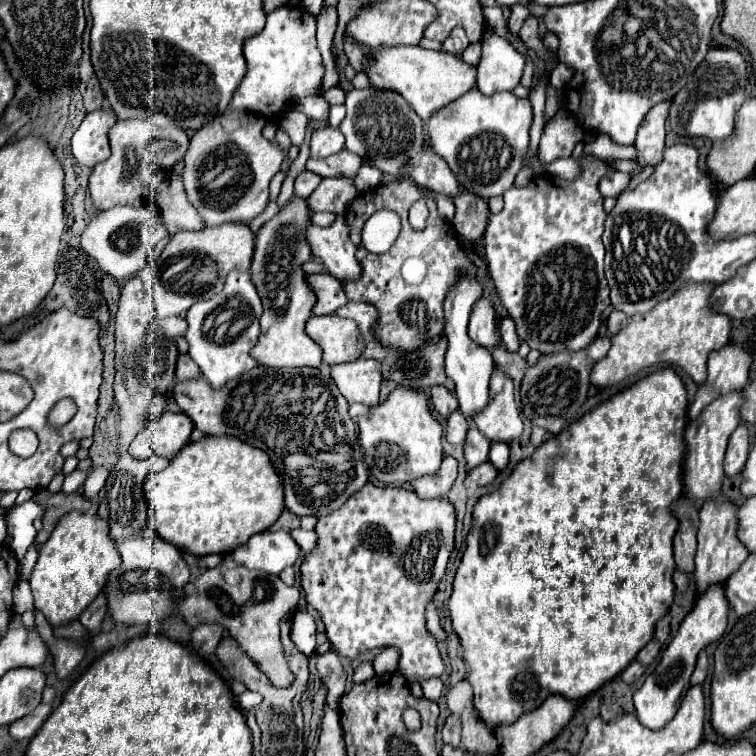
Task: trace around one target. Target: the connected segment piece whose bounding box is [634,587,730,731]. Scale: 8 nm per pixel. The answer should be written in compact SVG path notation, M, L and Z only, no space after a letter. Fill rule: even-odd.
M712 587L712 591L708 591L708 595L700 595L694 609L686 615L680 629L676 631L676 635L670 639L668 647L664 649L656 671L650 673L644 679L642 687L634 693L636 717L640 719L642 725L646 725L654 731L660 731L676 715L682 691L686 691L690 687L690 675L694 671L696 657L708 643L720 639L720 635L724 633L728 609L730 607L728 607L728 601L724 599L724 587Z

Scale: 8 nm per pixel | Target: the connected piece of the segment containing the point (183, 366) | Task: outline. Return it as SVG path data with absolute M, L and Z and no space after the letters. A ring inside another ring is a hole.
M178 353L176 379L194 379L198 375L200 375L200 371L198 371L196 363L190 359L190 355L188 353Z

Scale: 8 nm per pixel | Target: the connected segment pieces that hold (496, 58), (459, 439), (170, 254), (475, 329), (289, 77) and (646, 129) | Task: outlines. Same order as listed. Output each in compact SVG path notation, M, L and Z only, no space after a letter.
M490 35L482 41L482 57L476 65L476 87L484 95L492 95L496 91L512 91L524 71L526 59L498 35Z
M454 411L454 413L448 417L448 425L446 425L446 441L452 443L452 445L464 443L466 433L468 433L468 421L464 419L464 415L462 415L460 411Z
M222 223L204 231L178 231L170 237L162 255L154 261L156 281L146 281L154 299L156 315L170 317L188 311L196 301L210 299L224 287L224 277L232 269L248 269L252 261L254 233L246 223Z
M488 297L478 299L476 305L472 307L468 335L474 343L480 343L482 347L488 347L488 349L496 349L500 345L498 321L496 321L496 313Z
M280 7L272 11L266 27L244 43L244 57L248 71L228 105L230 109L254 111L270 119L278 117L290 99L320 91L324 67L316 47L316 19L306 9Z
M668 101L658 103L648 111L636 133L636 163L640 167L656 167L664 153L664 135L666 135L666 117Z

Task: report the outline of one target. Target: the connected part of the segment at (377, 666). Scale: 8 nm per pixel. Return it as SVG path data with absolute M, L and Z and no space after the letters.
M386 647L386 649L382 649L380 655L376 655L376 659L372 661L372 667L378 675L384 675L384 673L396 671L398 661L400 661L400 651L396 647Z

